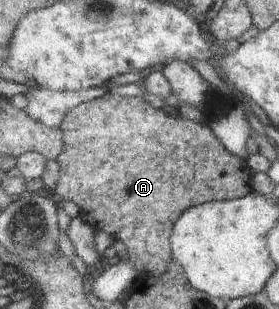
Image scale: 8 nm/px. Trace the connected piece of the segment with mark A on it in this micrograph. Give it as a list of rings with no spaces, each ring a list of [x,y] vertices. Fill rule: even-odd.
[[[109,91],[105,96],[84,102],[73,108],[65,117],[62,130],[64,131],[65,150],[63,150],[63,154],[56,160],[60,165],[61,178],[59,178],[53,194],[59,200],[66,199],[73,201],[79,207],[80,216],[83,217],[83,220],[87,224],[91,225],[91,228],[95,232],[109,232],[116,240],[121,240],[128,250],[126,259],[130,260],[130,263],[137,268],[137,272],[140,272],[141,277],[148,275],[159,278],[159,276],[163,276],[170,269],[172,262],[176,260],[172,253],[173,230],[176,229],[177,220],[181,218],[181,215],[186,210],[211,201],[235,200],[253,192],[251,188],[253,176],[249,176],[251,167],[248,164],[247,158],[241,158],[240,155],[233,154],[208,124],[189,120],[189,118],[185,118],[179,114],[176,116],[169,115],[162,109],[154,108],[145,102],[143,96],[133,97]]]

